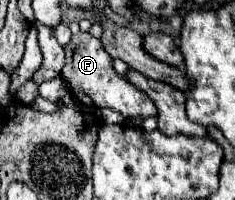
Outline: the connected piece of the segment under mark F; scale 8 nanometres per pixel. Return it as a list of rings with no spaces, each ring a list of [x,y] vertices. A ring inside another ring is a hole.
[[[79,32],[65,46],[65,52],[67,52],[67,62],[61,76],[69,84],[69,90],[79,104],[89,106],[91,102],[93,106],[99,106],[99,108],[107,106],[107,108],[119,110],[127,118],[145,118],[145,116],[157,114],[157,108],[149,100],[149,96],[113,70],[113,58],[105,52],[101,40],[93,38],[89,32]]]

